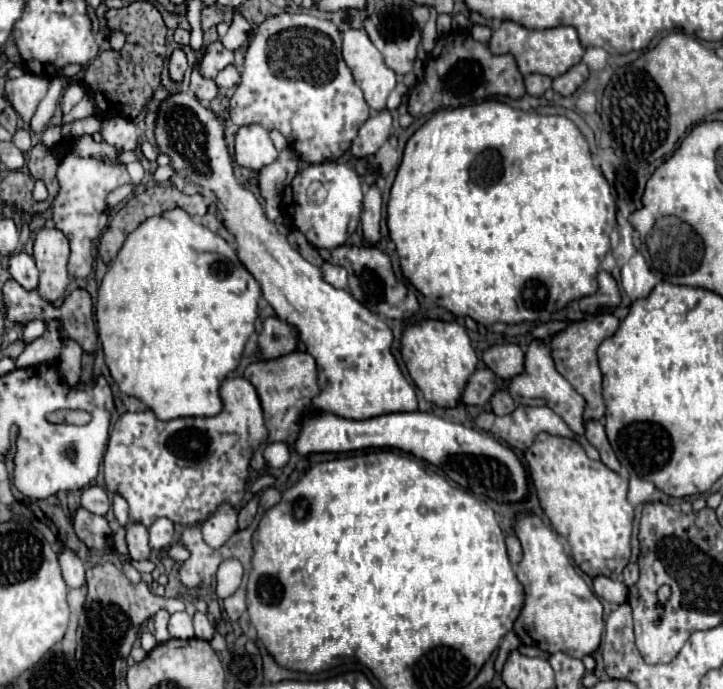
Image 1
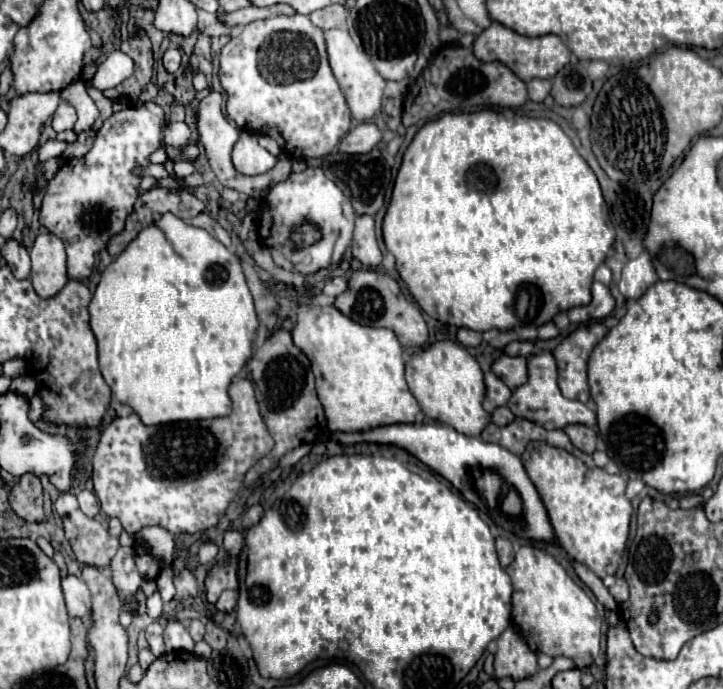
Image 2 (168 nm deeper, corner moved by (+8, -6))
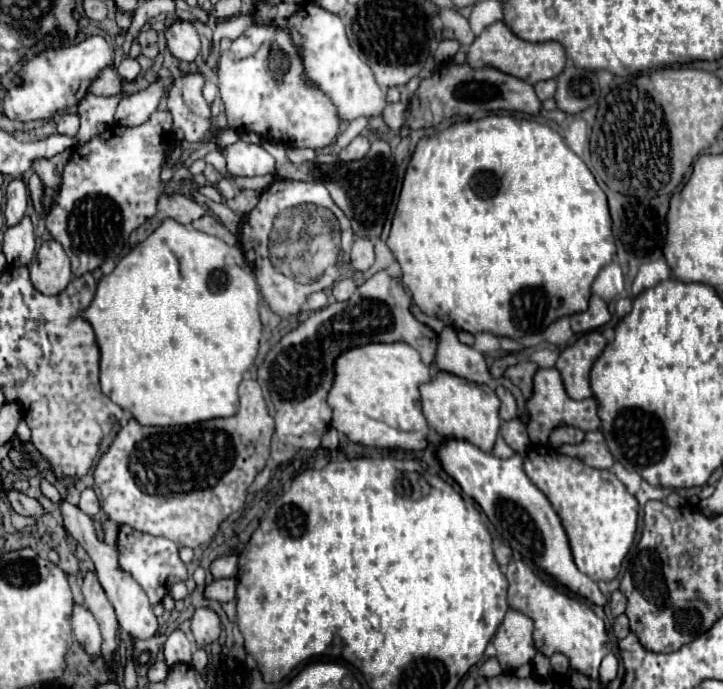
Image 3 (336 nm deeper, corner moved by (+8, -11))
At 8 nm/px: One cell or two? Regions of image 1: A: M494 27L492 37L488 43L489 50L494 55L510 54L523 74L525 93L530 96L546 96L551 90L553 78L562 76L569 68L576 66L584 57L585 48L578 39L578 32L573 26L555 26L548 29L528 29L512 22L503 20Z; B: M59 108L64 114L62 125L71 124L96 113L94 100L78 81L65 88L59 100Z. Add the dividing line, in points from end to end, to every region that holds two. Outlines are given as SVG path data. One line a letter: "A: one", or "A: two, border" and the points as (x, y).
A: two, border (523, 75), (534, 72), (547, 75), (552, 79)
B: two, border (86, 92), (76, 104), (64, 115)

